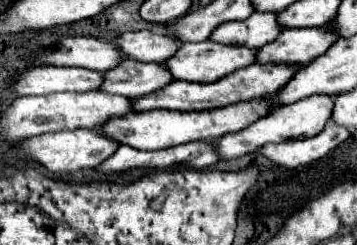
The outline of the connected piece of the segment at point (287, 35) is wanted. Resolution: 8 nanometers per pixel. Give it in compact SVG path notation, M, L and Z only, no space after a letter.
M323 26L323 28L313 28L313 30L283 30L277 40L271 44L263 46L257 52L257 62L285 62L285 64L305 64L317 58L317 54L325 54L329 50L329 44L337 42L341 36L333 26Z

